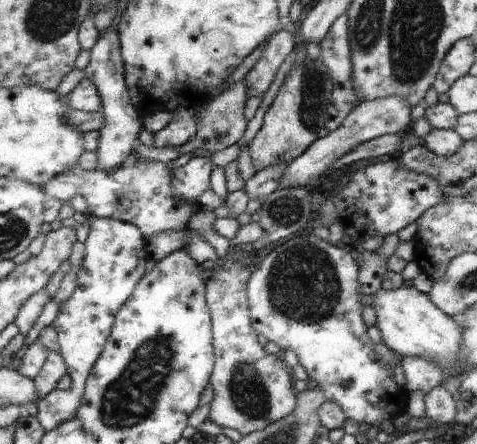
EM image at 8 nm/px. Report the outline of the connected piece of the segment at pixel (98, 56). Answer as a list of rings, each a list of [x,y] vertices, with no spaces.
[[[108,27],[105,33],[100,33],[100,39],[90,51],[90,60],[84,68],[88,80],[92,81],[102,97],[100,112],[105,115],[101,132],[100,144],[97,148],[98,170],[113,171],[125,162],[138,143],[138,134],[142,130],[142,116],[133,105],[133,98],[125,79],[125,60],[121,53],[121,37],[119,29]]]

